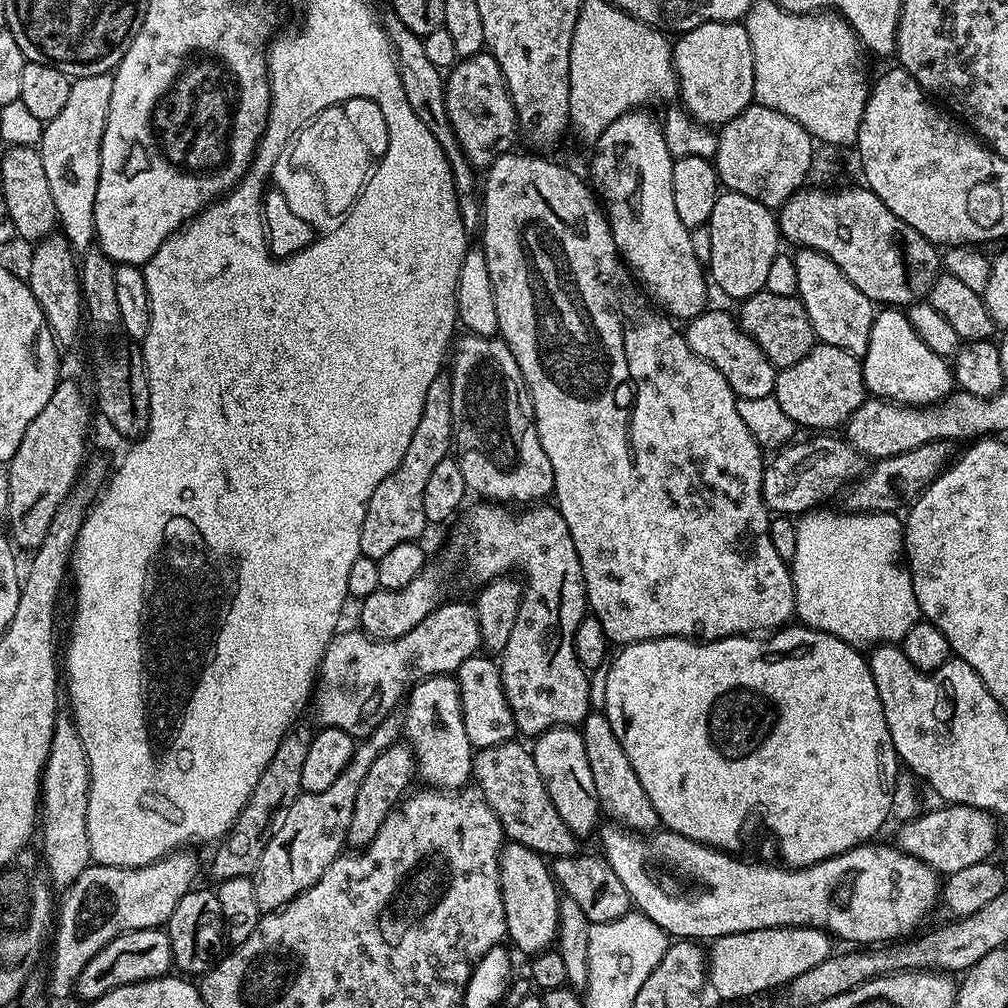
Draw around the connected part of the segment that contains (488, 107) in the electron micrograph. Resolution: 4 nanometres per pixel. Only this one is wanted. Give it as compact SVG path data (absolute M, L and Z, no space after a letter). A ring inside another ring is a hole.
M485 50L476 53L475 56L463 57L456 67L447 73L444 81L446 90L446 114L450 114L450 122L466 158L477 170L486 170L492 165L497 156L509 151L512 144L518 140L518 125L516 123L516 111L512 95L508 93L508 87L504 81L502 70L498 62L492 57L492 53Z

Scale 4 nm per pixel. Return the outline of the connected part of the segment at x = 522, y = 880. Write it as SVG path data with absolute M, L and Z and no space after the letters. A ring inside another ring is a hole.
M505 843L500 849L500 889L506 910L506 936L509 941L512 939L511 947L525 952L528 958L549 951L556 942L562 899L561 889L552 876L549 861L526 846Z

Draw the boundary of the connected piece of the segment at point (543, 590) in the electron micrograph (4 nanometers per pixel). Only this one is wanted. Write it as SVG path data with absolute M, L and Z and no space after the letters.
M499 502L476 503L480 504L463 513L464 521L448 548L456 559L464 560L464 572L476 586L513 570L524 572L524 599L514 630L510 630L510 642L506 642L498 660L517 729L535 738L547 728L579 726L593 704L589 673L574 654L574 634L584 621L588 596L584 593L582 562L578 562L570 526L566 526L559 508L547 508L544 502L517 511L517 516L511 507Z

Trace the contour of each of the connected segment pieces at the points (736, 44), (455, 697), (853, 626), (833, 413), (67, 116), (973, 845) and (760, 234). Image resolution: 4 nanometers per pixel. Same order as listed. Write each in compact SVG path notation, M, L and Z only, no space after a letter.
M706 22L694 30L683 33L672 48L671 67L678 81L678 100L685 112L701 126L723 126L730 118L742 114L754 100L754 58L748 31L743 23Z
M455 675L426 676L416 681L407 693L403 708L402 736L416 755L415 775L436 790L465 787L473 779L474 749L470 738L466 738L466 726L462 726L460 691Z
M824 510L805 512L796 520L798 550L790 561L790 571L799 623L837 636L853 646L903 642L922 617L918 598L914 598L912 576L902 563L905 554L901 517L894 512L820 511Z
M817 342L802 362L794 362L794 366L777 371L774 395L778 406L782 406L782 414L801 429L839 429L848 423L850 414L854 414L866 398L863 363L838 346Z
M111 75L73 79L66 106L62 106L53 120L44 124L38 145L42 167L46 169L46 178L50 181L50 194L54 197L59 231L76 254L87 252L96 239L94 198L98 194L102 138L110 114L110 94L113 90Z
M946 804L936 810L919 814L897 828L895 845L903 852L925 861L937 873L949 876L967 866L985 863L995 846L998 830L993 815L965 804Z
M724 190L714 202L714 214L710 214L706 226L710 230L710 258L706 268L711 283L716 283L736 302L763 292L770 266L781 251L777 213L765 204L758 206L758 202L754 202L754 198L746 198L746 194Z

